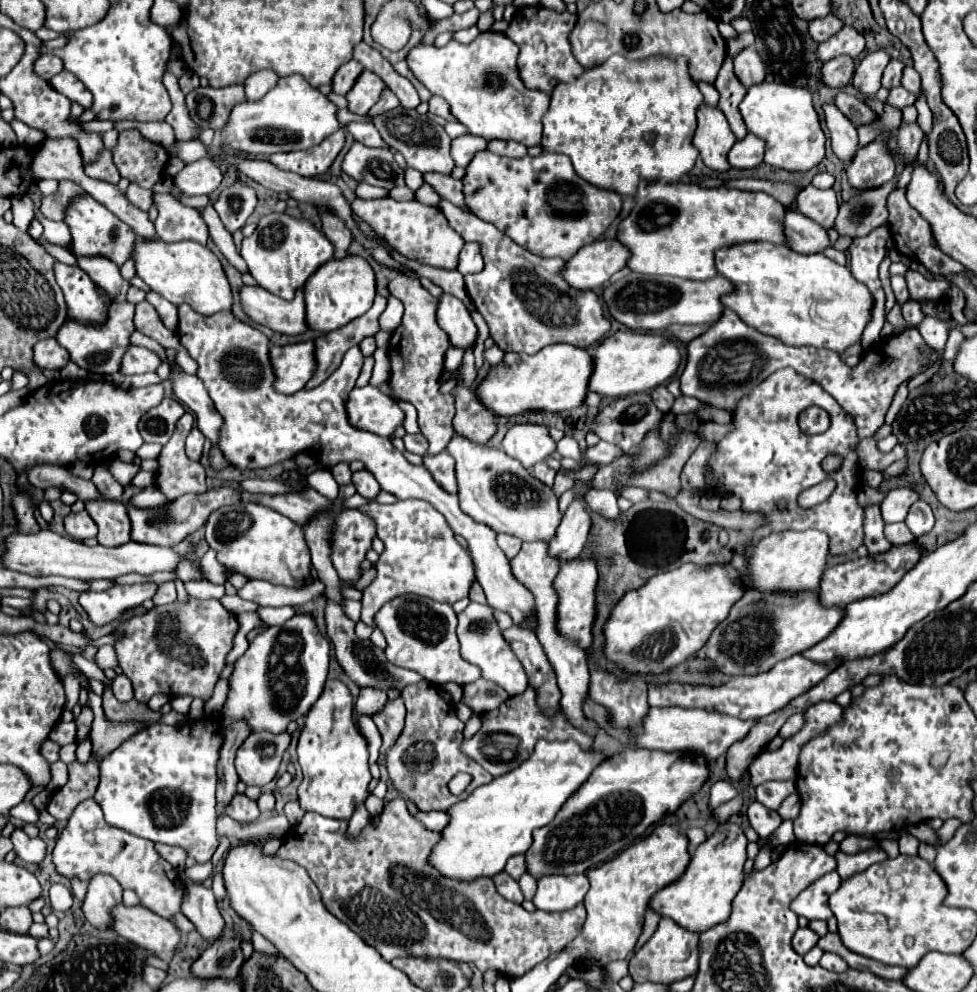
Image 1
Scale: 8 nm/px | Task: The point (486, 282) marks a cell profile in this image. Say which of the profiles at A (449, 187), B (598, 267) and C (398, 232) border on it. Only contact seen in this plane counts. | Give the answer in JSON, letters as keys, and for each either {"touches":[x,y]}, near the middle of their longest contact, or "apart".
{"A":{"touches":[454,204]},"B":{"touches":[572,285]},"C":{"touches":[450,224]}}

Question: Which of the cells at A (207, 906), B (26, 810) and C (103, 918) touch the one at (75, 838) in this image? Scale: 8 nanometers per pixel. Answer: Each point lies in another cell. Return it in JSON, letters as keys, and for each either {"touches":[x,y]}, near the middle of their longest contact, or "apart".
{"A":{"touches":[182,899]},"B":"apart","C":{"touches":[108,875]}}

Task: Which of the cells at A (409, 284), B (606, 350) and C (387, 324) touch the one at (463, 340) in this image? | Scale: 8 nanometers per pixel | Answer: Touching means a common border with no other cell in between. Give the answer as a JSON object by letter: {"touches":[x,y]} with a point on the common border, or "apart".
{"A":{"touches":[439,325]},"B":"apart","C":"apart"}

